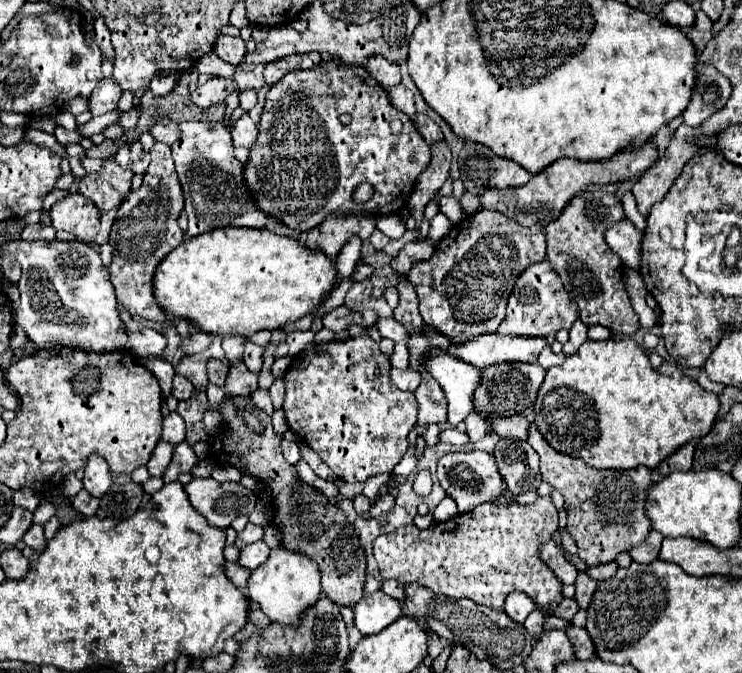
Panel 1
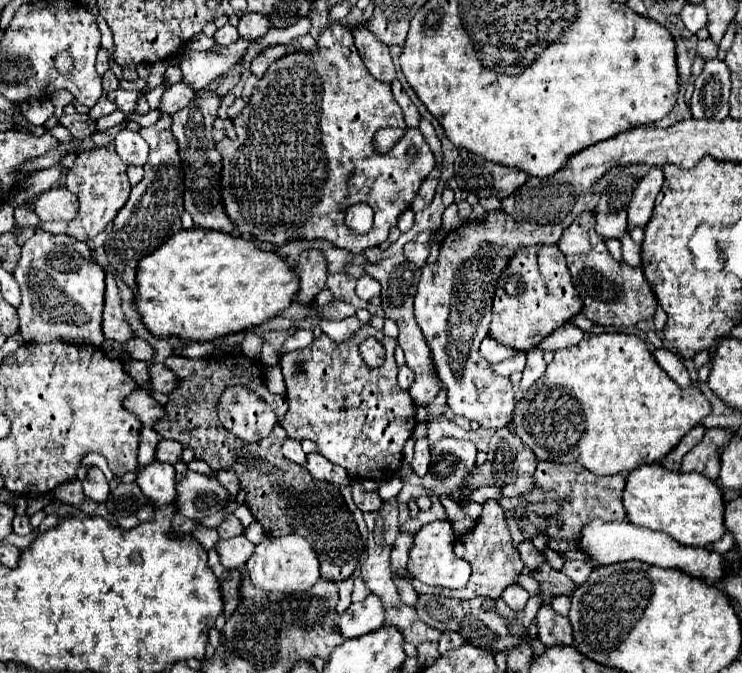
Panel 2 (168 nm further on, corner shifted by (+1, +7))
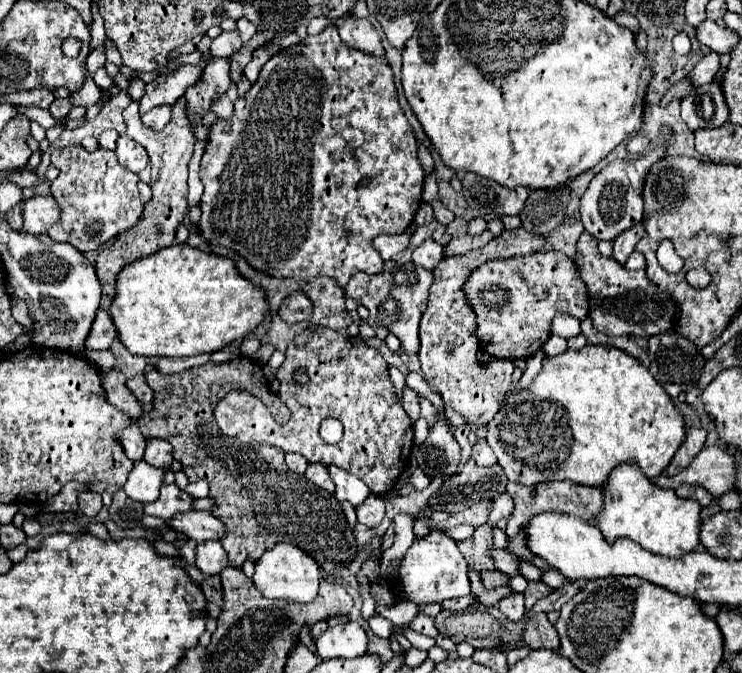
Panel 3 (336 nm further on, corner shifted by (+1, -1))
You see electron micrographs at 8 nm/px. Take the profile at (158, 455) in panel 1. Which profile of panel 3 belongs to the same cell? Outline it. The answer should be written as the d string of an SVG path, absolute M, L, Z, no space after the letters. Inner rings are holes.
M131 421L129 427L117 431L117 433L115 433L115 439L119 441L121 449L125 451L125 455L127 455L131 461L139 461L139 459L143 459L145 437L143 437L141 431L137 429L137 421Z

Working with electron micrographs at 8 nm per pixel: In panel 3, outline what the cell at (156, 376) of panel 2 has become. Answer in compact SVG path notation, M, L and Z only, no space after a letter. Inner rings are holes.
M137 375L137 377L129 379L129 381L127 381L127 387L129 387L129 391L131 391L141 403L151 403L151 401L153 401L153 391L151 391L151 387L147 385L145 375Z

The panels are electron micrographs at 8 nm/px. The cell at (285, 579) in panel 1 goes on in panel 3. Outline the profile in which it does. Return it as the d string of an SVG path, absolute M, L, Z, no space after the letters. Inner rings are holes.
M277 543L273 549L265 551L263 557L255 563L255 577L253 577L257 589L269 597L269 599L287 599L287 601L299 601L309 603L317 597L317 587L321 581L319 565L303 553L299 547L291 543Z

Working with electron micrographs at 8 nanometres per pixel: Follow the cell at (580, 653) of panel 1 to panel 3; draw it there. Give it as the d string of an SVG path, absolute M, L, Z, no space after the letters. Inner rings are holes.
M535 613L535 615L531 615L525 621L521 641L529 649L551 649L551 651L557 651L559 649L557 631L549 623L549 619L547 619L545 613Z

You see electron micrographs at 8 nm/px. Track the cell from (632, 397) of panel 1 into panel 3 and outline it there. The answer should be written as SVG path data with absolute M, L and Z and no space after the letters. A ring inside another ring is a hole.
M585 345L581 351L567 349L565 353L561 353L557 357L545 359L541 373L531 381L531 385L523 393L509 393L501 405L501 411L493 417L493 421L487 423L487 443L493 449L497 463L503 467L509 481L521 483L521 485L535 485L535 483L543 483L543 481L569 479L569 481L575 481L579 485L601 487L605 483L605 477L609 477L609 473L617 465L629 463L629 461L633 461L649 479L653 479L665 471L673 453L681 447L683 439L685 439L685 423L683 423L683 417L675 411L669 395L661 389L661 385L653 379L653 375L637 359L633 359L625 351L621 351L617 347L609 347L609 345Z

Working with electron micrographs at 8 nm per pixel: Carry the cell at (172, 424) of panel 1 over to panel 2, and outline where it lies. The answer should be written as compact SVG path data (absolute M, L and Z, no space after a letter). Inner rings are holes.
M139 389L137 393L131 393L131 395L129 395L129 401L125 401L125 407L127 407L129 411L133 411L133 413L141 419L141 423L143 423L145 427L153 427L157 421L161 421L161 419L167 415L165 407L159 405L159 403L157 403L147 391L143 391L143 389Z

